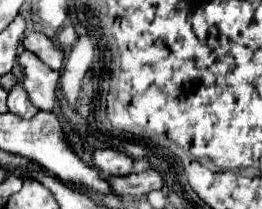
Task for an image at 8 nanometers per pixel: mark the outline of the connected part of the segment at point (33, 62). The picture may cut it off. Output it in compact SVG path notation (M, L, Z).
M23 51L19 55L19 65L23 67L23 87L29 93L31 103L41 111L53 111L57 107L57 85L59 73L51 71L37 55L31 51Z

